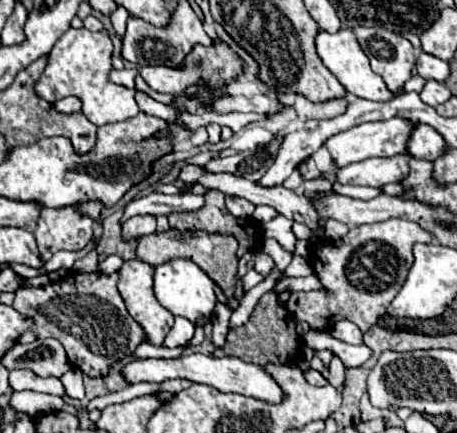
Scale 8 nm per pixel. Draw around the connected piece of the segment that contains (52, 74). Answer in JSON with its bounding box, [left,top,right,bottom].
[34,28,140,126]

